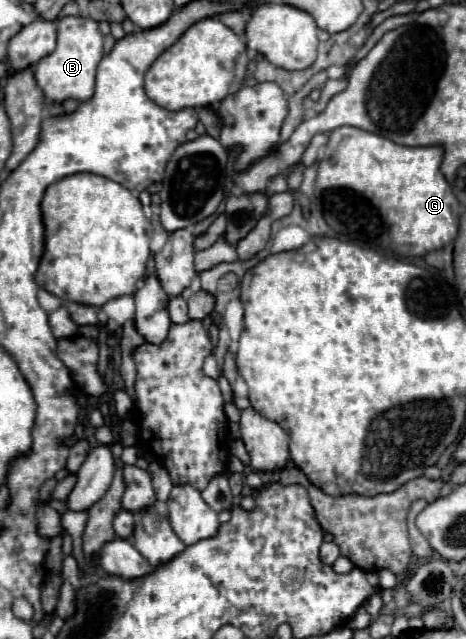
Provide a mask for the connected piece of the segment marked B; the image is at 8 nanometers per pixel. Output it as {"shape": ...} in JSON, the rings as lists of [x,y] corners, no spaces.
{"shape":[[[65,16],[57,20],[57,48],[33,66],[35,80],[47,104],[63,104],[65,100],[87,102],[95,90],[95,70],[103,58],[103,34],[91,18]]]}

